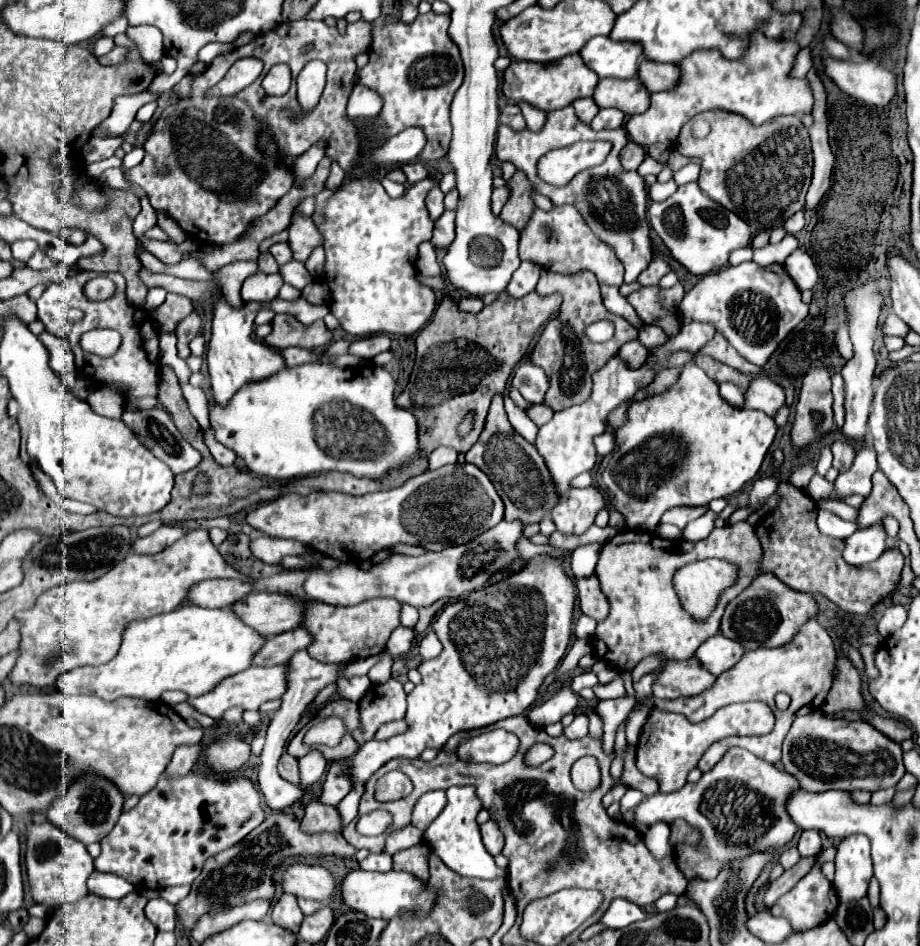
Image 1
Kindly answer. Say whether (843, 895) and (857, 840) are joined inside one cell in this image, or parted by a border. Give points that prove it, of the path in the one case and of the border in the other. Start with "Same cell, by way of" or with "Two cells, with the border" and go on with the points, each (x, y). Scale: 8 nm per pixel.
Same cell, by way of (853, 888)

